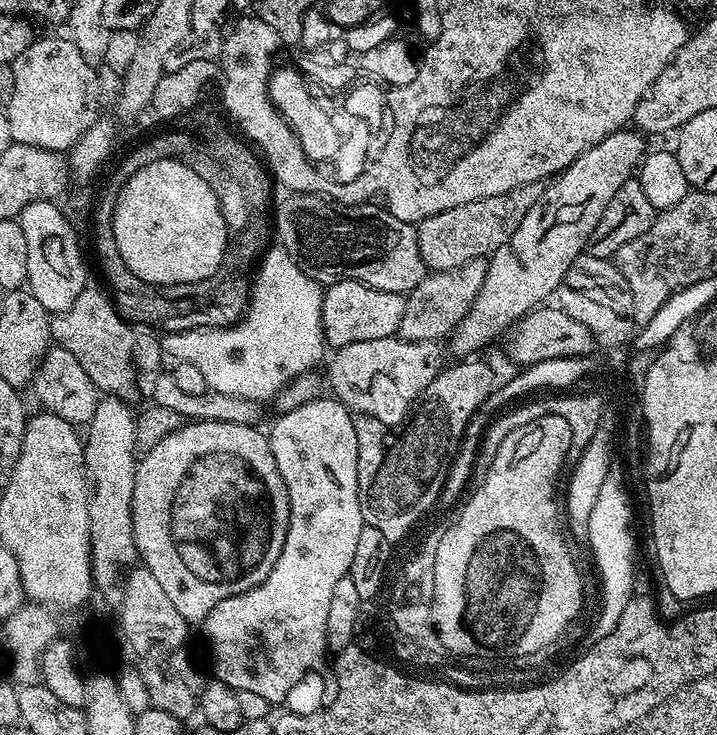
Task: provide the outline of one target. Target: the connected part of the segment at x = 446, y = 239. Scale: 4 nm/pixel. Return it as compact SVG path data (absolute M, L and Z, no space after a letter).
M510 194L491 195L490 198L463 203L420 221L417 225L418 246L429 271L453 269L474 257L487 257L500 248L512 235L524 213L522 208L516 208L512 199Z

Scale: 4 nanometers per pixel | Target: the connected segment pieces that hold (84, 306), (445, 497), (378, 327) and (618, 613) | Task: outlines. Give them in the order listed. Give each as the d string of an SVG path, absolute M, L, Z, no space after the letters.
M89 286L74 298L74 302L66 310L55 313L49 319L48 325L52 331L52 340L59 347L70 350L74 358L86 374L90 374L90 382L100 389L101 393L112 398L128 398L128 395L136 388L136 376L132 373L132 363L137 360L144 368L152 368L156 364L156 355L162 352L161 345L148 344L144 352L136 356L140 348L140 336L135 327L123 320L116 306L112 302L111 295L103 287Z
M567 356L562 359L547 359L546 362L529 364L526 367L523 367L514 375L511 375L508 378L510 380L506 384L501 383L500 385L497 385L496 388L493 389L491 395L489 395L487 399L484 400L481 407L477 409L475 415L473 415L468 421L467 429L460 441L460 448L456 452L454 460L451 461L451 464L449 465L448 476L444 482L443 490L440 492L439 503L441 505L452 504L461 494L472 472L472 466L476 458L480 436L483 431L484 433L487 431L490 424L490 417L488 418L488 413L492 410L496 410L495 412L498 412L506 407L509 407L512 403L523 399L524 397L522 396L534 391L536 388L552 387L556 388L552 390L560 390L563 389L560 388L563 384L574 384L591 370L592 362L593 361L589 357L582 356Z
M337 279L323 289L322 326L325 341L333 349L350 342L370 342L370 338L386 338L399 333L400 323L406 314L406 296L403 292L376 290L357 280Z
M613 466L599 487L598 500L589 516L586 544L592 547L600 580L604 583L604 613L600 616L599 631L606 633L618 626L618 618L622 618L622 610L628 605L629 597L620 596L620 591L631 593L636 584L636 528L632 525L632 500L619 467Z

